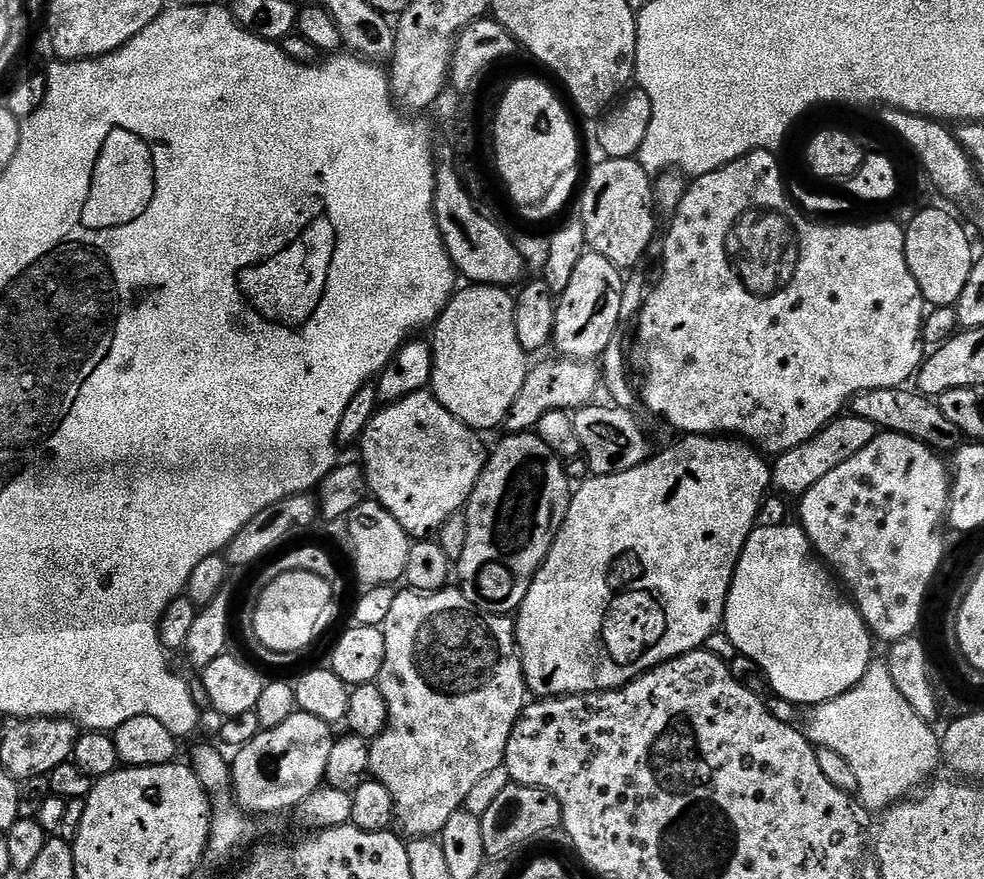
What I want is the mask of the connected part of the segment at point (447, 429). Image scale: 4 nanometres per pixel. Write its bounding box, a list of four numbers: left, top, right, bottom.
[358,390,489,538]

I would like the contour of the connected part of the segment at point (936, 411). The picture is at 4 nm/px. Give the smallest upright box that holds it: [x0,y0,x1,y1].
[850,386,962,450]

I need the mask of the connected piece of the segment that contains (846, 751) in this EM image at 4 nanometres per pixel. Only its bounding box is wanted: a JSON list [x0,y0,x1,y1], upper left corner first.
[802,659,941,813]

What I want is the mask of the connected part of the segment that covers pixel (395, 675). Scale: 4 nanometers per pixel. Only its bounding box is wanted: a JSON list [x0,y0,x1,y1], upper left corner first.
[368,586,526,838]

